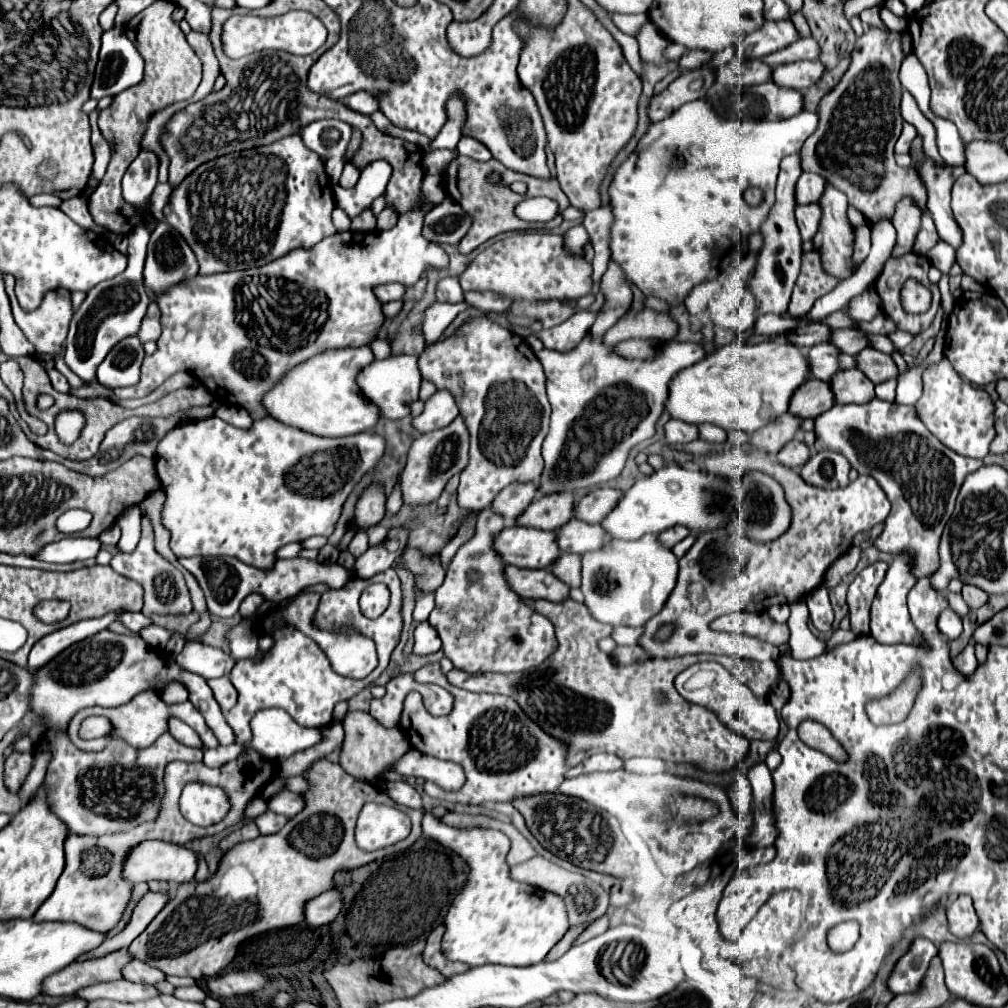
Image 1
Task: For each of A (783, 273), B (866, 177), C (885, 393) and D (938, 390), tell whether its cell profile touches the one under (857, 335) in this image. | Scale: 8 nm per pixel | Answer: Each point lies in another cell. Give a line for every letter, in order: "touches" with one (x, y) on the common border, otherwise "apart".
A: apart
B: apart
C: apart
D: apart

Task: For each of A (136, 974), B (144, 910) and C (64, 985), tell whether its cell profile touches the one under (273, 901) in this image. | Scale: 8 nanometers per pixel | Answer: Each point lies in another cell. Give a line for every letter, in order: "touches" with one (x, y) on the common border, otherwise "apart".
A: touches (153, 965)
B: touches (148, 923)
C: touches (130, 953)

